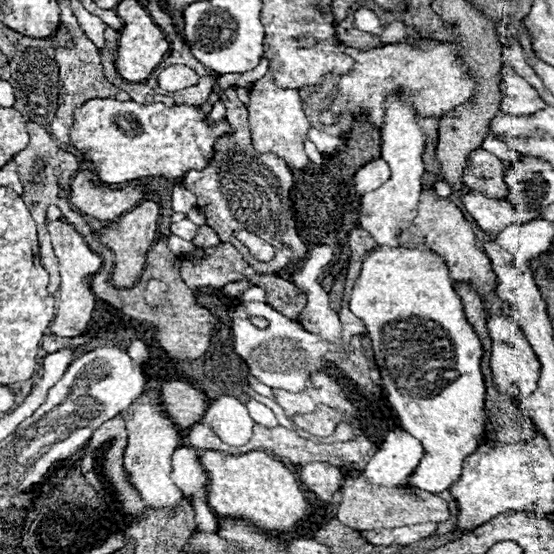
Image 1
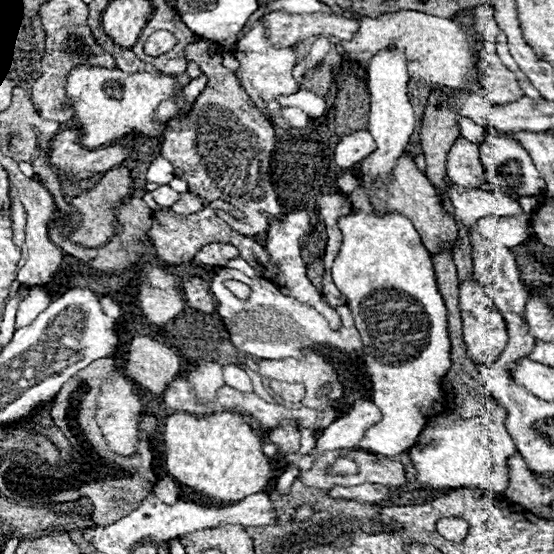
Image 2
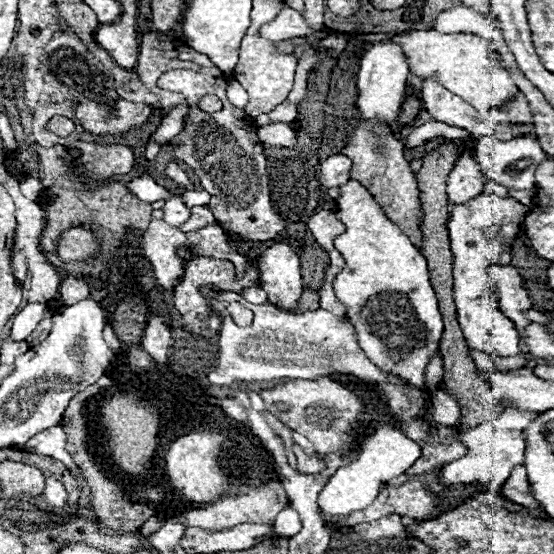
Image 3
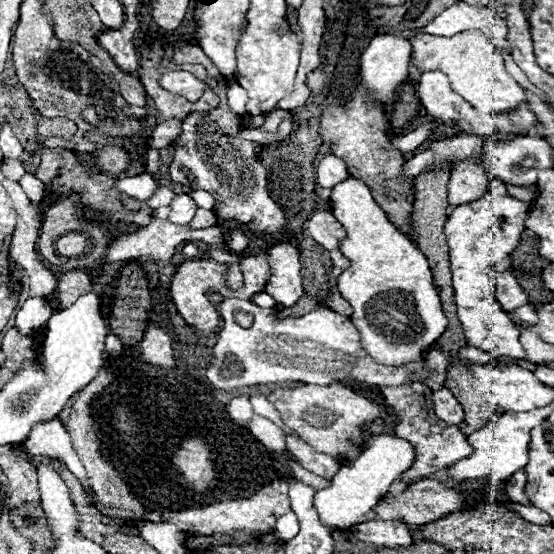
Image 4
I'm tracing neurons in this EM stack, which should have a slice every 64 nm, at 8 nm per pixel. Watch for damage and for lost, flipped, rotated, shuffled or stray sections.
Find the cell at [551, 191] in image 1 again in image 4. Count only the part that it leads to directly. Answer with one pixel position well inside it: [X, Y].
[517, 162]

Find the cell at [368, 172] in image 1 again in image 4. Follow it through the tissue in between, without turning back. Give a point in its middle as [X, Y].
[332, 170]

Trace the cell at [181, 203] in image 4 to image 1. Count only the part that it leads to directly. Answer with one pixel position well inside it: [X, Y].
[184, 229]

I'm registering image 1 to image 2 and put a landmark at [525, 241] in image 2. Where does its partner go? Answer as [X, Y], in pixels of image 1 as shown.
[547, 253]

